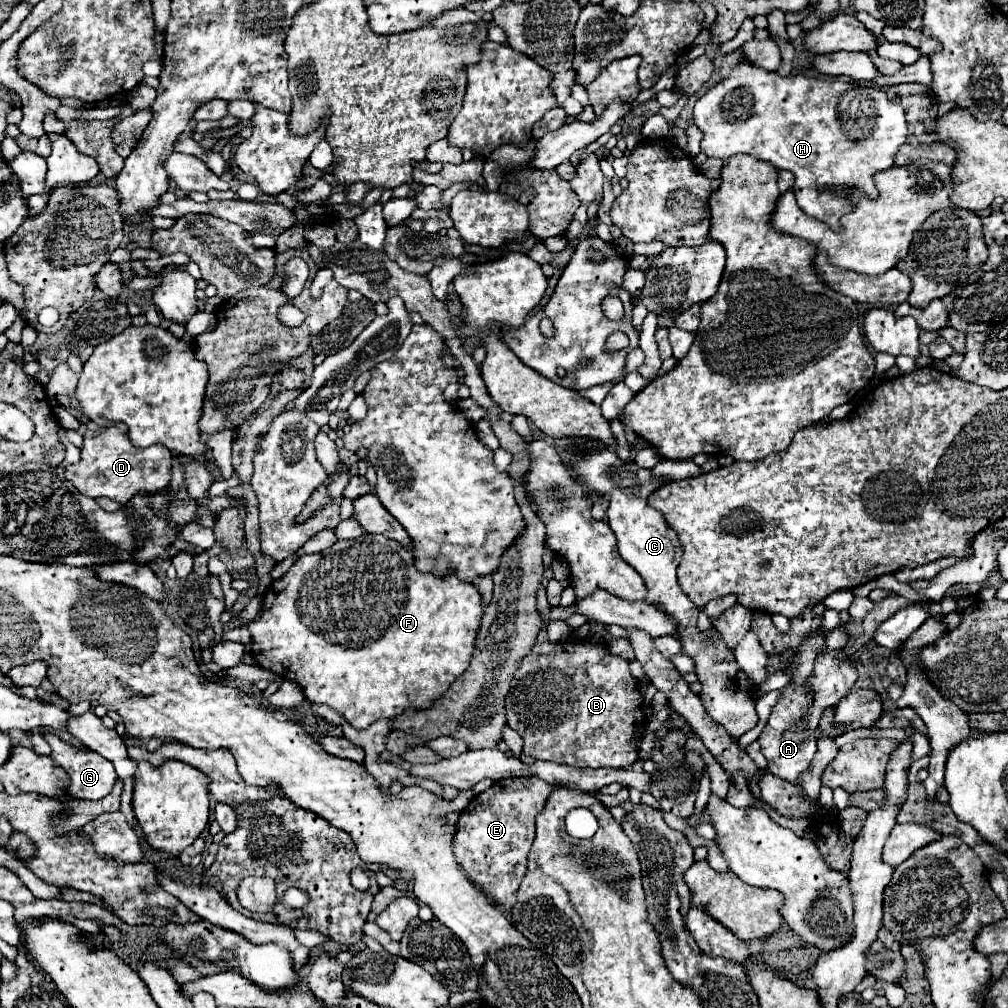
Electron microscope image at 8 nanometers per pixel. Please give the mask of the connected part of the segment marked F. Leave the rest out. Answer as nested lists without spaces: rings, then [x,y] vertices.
[[[371,536],[371,540],[355,540],[351,546],[351,540],[339,540],[331,548],[327,548],[323,554],[307,554],[299,556],[299,560],[283,574],[279,580],[275,580],[269,590],[263,596],[263,608],[259,612],[259,618],[249,622],[247,628],[251,632],[251,650],[255,654],[255,662],[275,674],[279,674],[285,680],[293,680],[303,688],[303,694],[313,704],[327,704],[335,712],[339,712],[353,728],[363,730],[369,724],[377,722],[379,718],[393,720],[399,716],[405,708],[427,708],[435,698],[439,698],[453,682],[455,678],[469,666],[471,654],[473,654],[473,642],[479,630],[479,622],[483,616],[483,602],[477,588],[469,582],[463,582],[457,578],[455,572],[449,572],[445,576],[435,576],[431,572],[419,572],[413,562],[411,550],[403,548],[399,542],[389,540],[385,536]]]

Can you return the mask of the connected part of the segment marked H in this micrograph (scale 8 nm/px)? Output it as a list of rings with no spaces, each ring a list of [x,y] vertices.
[[[741,58],[737,66],[731,68],[731,74],[709,88],[693,108],[695,126],[703,132],[701,150],[713,158],[729,158],[737,152],[753,154],[761,160],[771,162],[777,168],[789,170],[795,174],[795,198],[797,204],[817,220],[829,224],[835,232],[841,224],[839,218],[851,212],[849,192],[851,188],[859,188],[867,196],[875,198],[877,190],[873,186],[873,174],[877,170],[893,168],[893,158],[899,146],[907,138],[907,122],[903,116],[903,108],[899,104],[889,102],[887,94],[881,88],[863,86],[851,80],[839,78],[807,78],[803,74],[797,76],[779,76],[777,72],[767,72],[749,60]]]

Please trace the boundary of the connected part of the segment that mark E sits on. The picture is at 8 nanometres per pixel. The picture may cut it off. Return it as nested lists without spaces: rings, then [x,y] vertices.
[[[503,778],[477,794],[459,814],[453,854],[469,880],[501,910],[511,910],[527,870],[529,848],[535,840],[535,816],[543,810],[551,786],[541,778]]]

